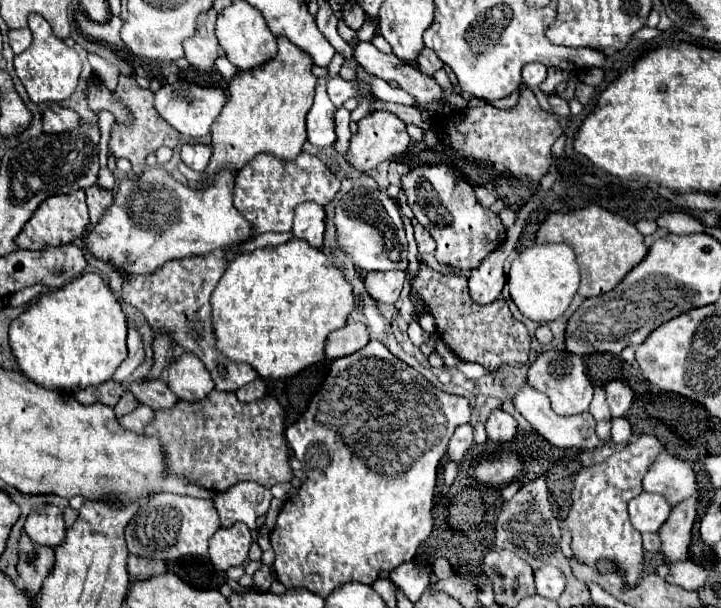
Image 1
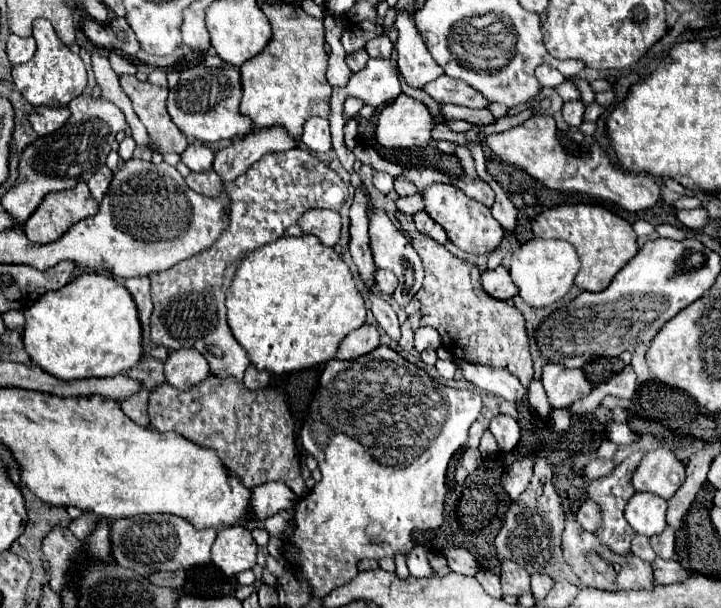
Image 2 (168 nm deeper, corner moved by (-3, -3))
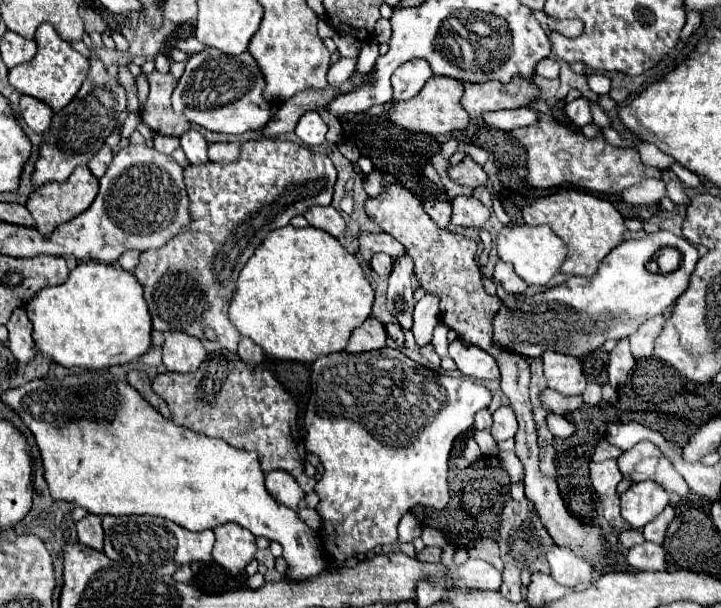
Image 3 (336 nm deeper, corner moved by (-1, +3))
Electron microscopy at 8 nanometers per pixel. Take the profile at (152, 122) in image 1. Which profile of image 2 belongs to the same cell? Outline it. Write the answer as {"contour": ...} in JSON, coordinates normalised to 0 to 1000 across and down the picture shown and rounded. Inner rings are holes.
{"contour":[[[169,123],[166,140],[180,160],[186,186],[205,212],[208,229],[222,242],[222,248],[252,252],[261,238],[261,229],[247,215],[247,209],[241,209],[241,202],[236,202],[236,189],[230,183],[236,146],[211,140],[208,133],[191,133],[189,123]]]}

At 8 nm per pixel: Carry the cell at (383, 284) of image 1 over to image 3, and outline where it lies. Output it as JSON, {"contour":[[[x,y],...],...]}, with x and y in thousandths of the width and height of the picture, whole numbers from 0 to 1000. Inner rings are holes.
{"contour":[[[521,416],[521,419],[516,423],[513,436],[516,436],[516,442],[519,442],[521,452],[527,452],[527,456],[538,456],[541,446],[544,446],[544,423],[535,419],[535,416]]]}

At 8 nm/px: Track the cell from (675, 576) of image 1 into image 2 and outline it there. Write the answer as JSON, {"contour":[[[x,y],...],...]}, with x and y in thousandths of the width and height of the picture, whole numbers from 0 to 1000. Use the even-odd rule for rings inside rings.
{"contour":[[[910,916],[904,926],[904,942],[907,942],[907,956],[913,962],[929,962],[929,959],[943,959],[949,956],[957,942],[938,923],[938,919],[915,919]]]}

